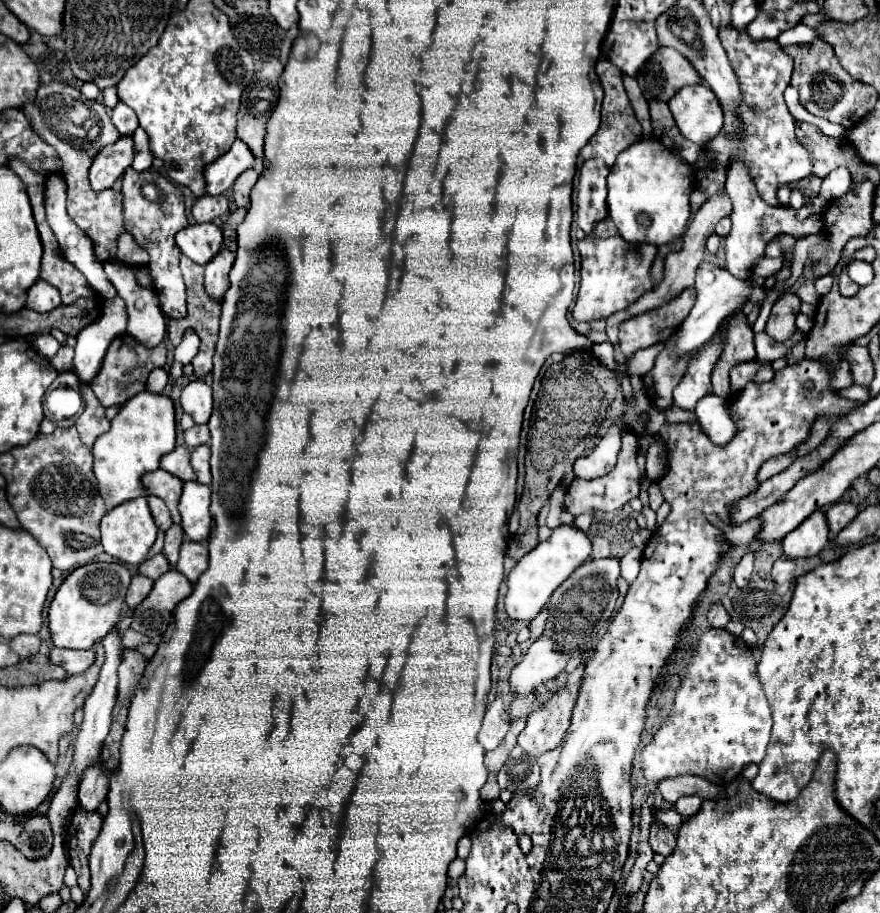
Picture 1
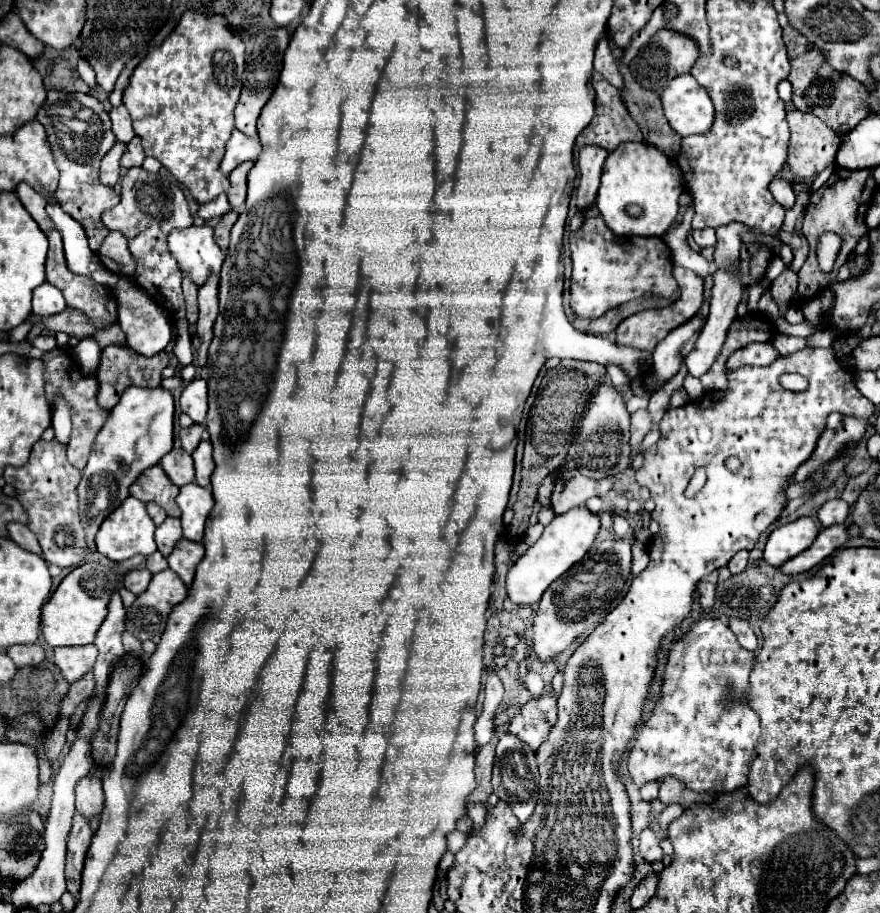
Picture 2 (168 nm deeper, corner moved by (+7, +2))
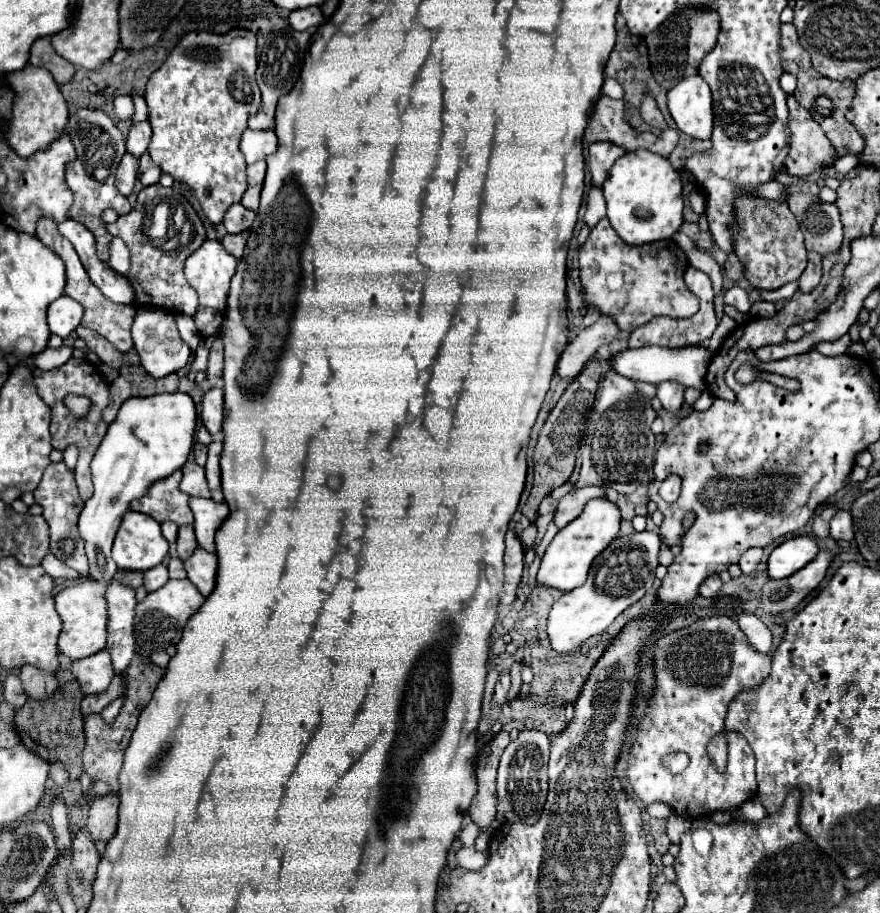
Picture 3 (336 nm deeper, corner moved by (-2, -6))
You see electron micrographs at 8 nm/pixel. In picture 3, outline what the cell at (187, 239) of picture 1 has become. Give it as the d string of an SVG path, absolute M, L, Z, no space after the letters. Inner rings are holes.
M217 239L203 241L203 245L197 251L193 251L185 261L185 277L191 283L191 287L199 293L199 307L197 307L197 315L195 315L195 327L203 337L217 335L217 331L221 327L225 305L227 305L229 281L235 273L235 267L237 267L235 259L223 249L221 241L217 241Z

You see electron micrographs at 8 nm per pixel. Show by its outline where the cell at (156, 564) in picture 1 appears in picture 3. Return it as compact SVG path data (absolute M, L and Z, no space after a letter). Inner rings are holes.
M171 557L171 561L169 561L167 569L169 569L169 579L183 579L183 577L185 577L183 561L181 561L181 559L177 559L177 557Z

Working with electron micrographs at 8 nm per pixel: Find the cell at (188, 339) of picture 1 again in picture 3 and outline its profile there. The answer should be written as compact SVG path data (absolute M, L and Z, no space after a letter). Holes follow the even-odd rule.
M159 183L151 185L151 187L143 187L137 195L137 203L133 207L133 211L129 215L121 215L115 223L109 223L107 225L107 231L113 235L113 237L119 237L127 243L129 251L131 251L131 269L129 269L129 281L135 289L135 303L139 303L141 307L159 307L159 309L165 309L165 311L175 311L175 313L183 313L183 315L191 315L195 317L195 311L197 311L197 293L195 289L187 283L185 275L183 275L183 263L185 259L191 255L191 251L196 251L206 240L206 230L198 215L189 203L189 209L187 209L187 215L189 215L189 221L194 227L193 241L185 247L179 247L175 251L163 251L155 245L151 245L149 237L147 237L147 229L149 223L151 223L151 213L153 213L153 207L161 201L167 201L171 205L177 205L177 203L185 203L185 197L175 191L173 187L163 187Z

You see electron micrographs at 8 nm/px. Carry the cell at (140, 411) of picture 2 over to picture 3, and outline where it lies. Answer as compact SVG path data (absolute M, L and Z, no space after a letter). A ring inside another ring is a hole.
M179 391L155 397L131 397L119 409L117 419L109 425L109 431L93 457L91 471L95 493L85 501L79 517L79 533L85 541L91 567L89 573L93 579L109 583L117 569L111 559L111 545L131 501L147 495L153 483L167 479L185 465L193 447L195 419L193 399Z

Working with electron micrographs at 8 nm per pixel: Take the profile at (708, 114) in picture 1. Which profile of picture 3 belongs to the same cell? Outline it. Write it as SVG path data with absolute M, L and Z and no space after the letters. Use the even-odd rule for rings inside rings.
M699 75L687 77L667 91L667 103L679 131L693 139L711 139L713 99L711 89Z

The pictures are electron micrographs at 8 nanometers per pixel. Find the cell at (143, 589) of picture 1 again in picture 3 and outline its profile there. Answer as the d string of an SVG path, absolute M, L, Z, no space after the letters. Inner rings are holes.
M157 565L157 567L145 571L145 589L147 589L147 593L153 593L155 589L161 589L167 581L169 581L169 577L167 577L167 567L165 565Z

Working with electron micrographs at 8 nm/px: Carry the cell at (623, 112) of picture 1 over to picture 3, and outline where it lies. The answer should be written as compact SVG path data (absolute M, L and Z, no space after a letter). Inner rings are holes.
M601 97L593 109L591 121L585 129L585 137L587 143L595 143L595 141L609 141L615 143L619 147L623 147L625 151L635 151L635 149L647 149L653 151L661 157L669 157L669 153L675 149L677 145L677 131L675 129L665 129L661 135L653 135L653 133L637 133L627 121L625 121L625 103L611 99L611 97Z

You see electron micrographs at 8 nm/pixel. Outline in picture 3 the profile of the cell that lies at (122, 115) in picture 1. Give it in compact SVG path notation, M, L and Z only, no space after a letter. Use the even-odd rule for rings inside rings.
M147 121L133 123L129 129L129 135L127 135L127 141L125 141L127 151L135 157L141 157L147 151L149 137L151 137L151 125Z

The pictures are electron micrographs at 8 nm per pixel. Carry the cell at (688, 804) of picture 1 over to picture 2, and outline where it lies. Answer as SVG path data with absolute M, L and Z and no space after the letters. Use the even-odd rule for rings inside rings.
M668 805L662 813L660 813L660 829L668 829L668 825L670 825L670 821L674 821L676 817L680 817L684 813L684 809L682 807L678 807L678 805Z

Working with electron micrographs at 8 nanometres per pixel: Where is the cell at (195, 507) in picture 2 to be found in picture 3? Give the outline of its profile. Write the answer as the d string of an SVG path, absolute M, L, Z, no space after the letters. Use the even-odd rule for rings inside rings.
M191 497L189 507L195 517L195 537L199 547L213 553L215 531L219 529L219 523L229 515L229 507L225 503L217 503L213 499L203 499L203 497Z

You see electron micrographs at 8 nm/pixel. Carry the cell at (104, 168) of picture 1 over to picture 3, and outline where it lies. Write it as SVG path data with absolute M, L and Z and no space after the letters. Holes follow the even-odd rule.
M125 153L117 167L117 173L115 173L115 185L121 195L127 197L133 191L133 185L137 179L137 169L139 169L139 159L133 157L131 153Z

